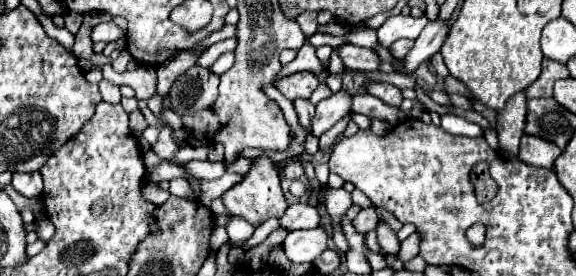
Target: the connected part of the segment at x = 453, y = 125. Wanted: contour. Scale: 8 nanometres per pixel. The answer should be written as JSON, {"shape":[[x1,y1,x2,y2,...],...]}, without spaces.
{"shape":[[442,115,442,125,448,127,446,131,452,135,466,135,466,137,482,137,484,135,480,125,468,123,464,117,458,117,458,115]]}

